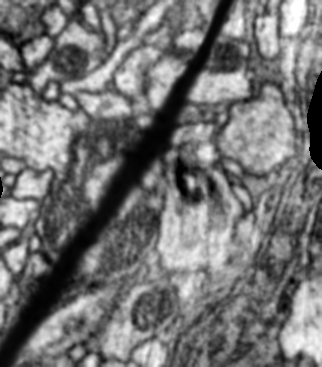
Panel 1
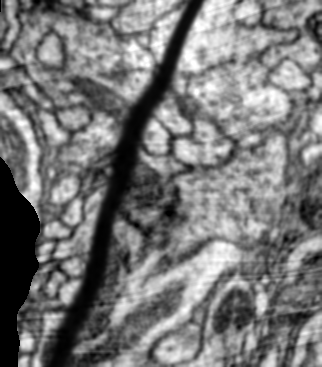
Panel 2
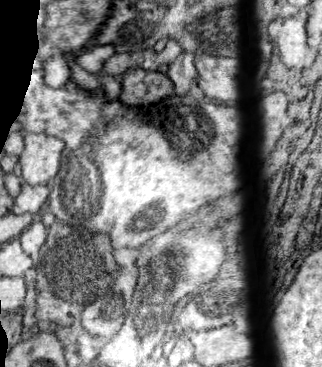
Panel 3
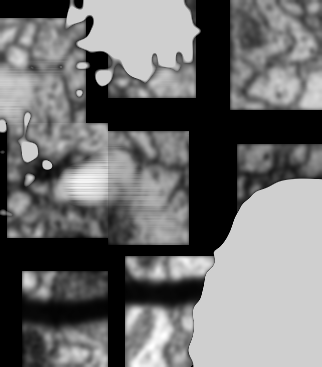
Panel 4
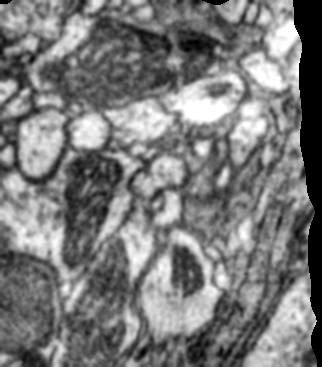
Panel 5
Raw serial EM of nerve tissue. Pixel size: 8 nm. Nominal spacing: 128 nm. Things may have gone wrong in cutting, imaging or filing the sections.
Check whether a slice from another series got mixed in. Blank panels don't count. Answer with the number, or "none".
none

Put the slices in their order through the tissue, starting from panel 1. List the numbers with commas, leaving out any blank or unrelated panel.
1, 3, 5, 4, 2

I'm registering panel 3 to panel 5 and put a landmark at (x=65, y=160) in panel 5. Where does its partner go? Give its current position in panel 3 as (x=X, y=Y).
(x=171, y=114)

